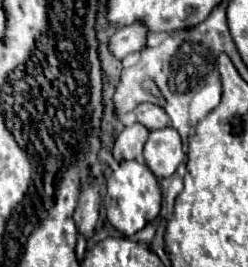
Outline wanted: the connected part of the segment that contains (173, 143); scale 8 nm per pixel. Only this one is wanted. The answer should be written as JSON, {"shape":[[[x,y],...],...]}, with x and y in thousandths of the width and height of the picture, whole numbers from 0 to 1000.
{"shape":[[[698,476],[601,498],[585,536],[585,618],[617,640],[625,663],[690,663],[738,596],[746,573],[730,558],[730,513]]]}

